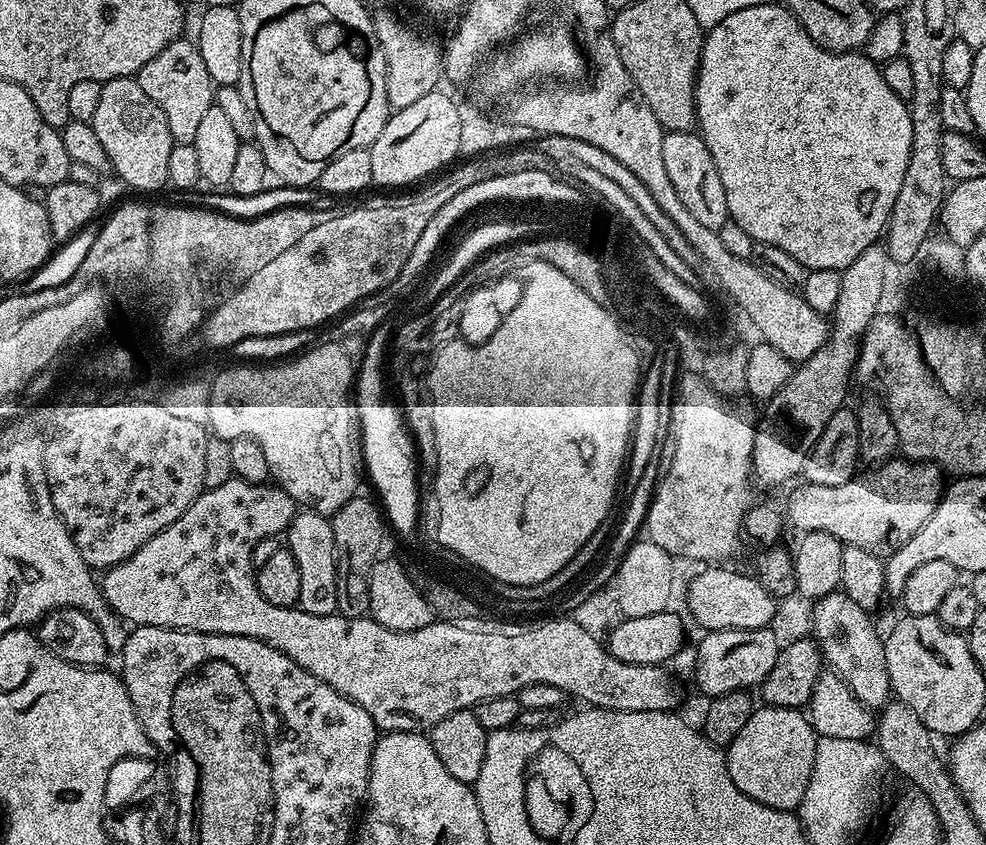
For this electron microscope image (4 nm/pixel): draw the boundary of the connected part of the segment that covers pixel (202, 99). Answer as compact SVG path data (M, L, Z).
M184 39L171 40L134 77L138 86L142 86L144 93L150 97L150 102L166 114L166 126L170 126L173 144L192 144L202 117L214 103L214 85L206 71L206 62L202 62L202 54L195 43Z

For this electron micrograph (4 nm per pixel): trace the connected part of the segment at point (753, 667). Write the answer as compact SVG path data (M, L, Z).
M771 627L754 630L718 628L705 631L696 648L696 684L705 692L705 697L752 690L763 684L782 647L782 640L772 631Z

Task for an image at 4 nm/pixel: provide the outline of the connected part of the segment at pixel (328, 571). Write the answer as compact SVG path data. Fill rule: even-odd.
M297 511L286 529L286 547L294 554L300 572L300 603L298 607L306 614L331 616L338 602L338 578L336 577L336 543L332 521L321 512Z

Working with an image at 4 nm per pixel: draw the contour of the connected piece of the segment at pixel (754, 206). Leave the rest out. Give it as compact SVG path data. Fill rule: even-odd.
M766 2L762 6L746 6L746 10L738 10L726 18L722 18L722 22L718 22L712 28L707 29L704 38L704 48L700 51L700 70L696 78L696 118L698 121L698 131L703 136L706 146L710 150L710 158L714 158L714 166L718 166L718 178L722 178L722 190L726 190L728 215L734 223L742 226L742 230L746 230L746 234L750 234L753 242L778 246L778 250L786 250L786 254L791 254L792 257L798 258L798 262L802 262L802 266L806 270L834 270L835 272L840 272L848 268L850 262L854 262L854 258L858 258L858 254L862 254L862 250L866 250L871 244L877 243L881 239L882 233L888 227L888 219L894 210L894 198L898 198L898 189L902 187L902 177L906 175L906 162L910 162L912 123L908 113L908 104L902 98L898 98L898 94L894 94L894 90L890 90L890 86L886 86L886 78L884 77L881 65L877 64L876 61L869 60L867 56L859 51L824 51L823 48L819 48L812 41L810 34L806 34L806 30L796 21L791 11L783 3L780 4Z

